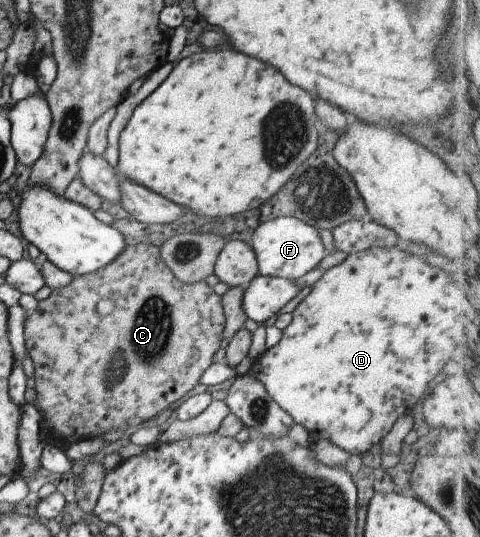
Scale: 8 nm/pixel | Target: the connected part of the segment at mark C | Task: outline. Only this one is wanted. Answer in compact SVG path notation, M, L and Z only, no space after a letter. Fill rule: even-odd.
M151 244L124 245L120 254L108 262L104 268L96 270L84 276L73 276L68 286L56 288L50 291L50 294L44 300L36 304L36 308L27 315L23 324L24 346L29 360L33 366L33 382L36 394L34 408L42 418L42 424L45 428L45 441L58 446L74 444L85 438L96 438L102 436L111 430L122 431L130 426L139 426L150 422L162 411L169 408L170 404L180 400L188 391L192 390L199 383L200 376L204 370L212 364L212 354L218 350L220 340L222 340L222 330L224 326L224 314L222 314L222 304L220 297L210 288L206 281L198 281L190 284L178 282L172 272L160 258L159 247ZM108 299L113 303L113 309L108 314L100 314L96 310L97 302Z

